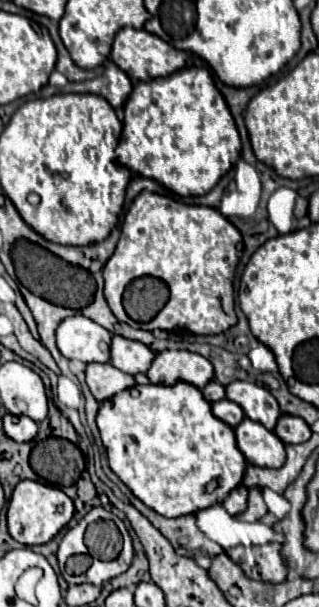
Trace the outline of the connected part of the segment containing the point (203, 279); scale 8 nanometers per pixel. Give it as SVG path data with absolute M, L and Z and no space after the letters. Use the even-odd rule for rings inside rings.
M144 190L134 198L130 210L126 212L118 246L116 246L112 258L108 260L108 264L104 266L104 282L106 282L104 296L106 296L108 306L112 308L114 316L120 322L126 322L134 328L144 328L144 330L160 328L160 330L168 330L168 332L170 330L186 330L186 332L200 334L200 336L222 334L230 326L236 324L234 272L240 262L242 250L244 250L244 244L242 244L240 232L222 214L218 214L218 210L214 210L210 206L188 206L188 204L176 202L170 196L162 196L162 194L154 194L154 192ZM140 276L160 276L170 288L170 300L168 300L166 284L136 284L138 280L134 280L134 278L140 278ZM130 280L134 280L134 282L124 292L124 308L122 308L122 302L120 302L122 290L126 288L126 284Z

